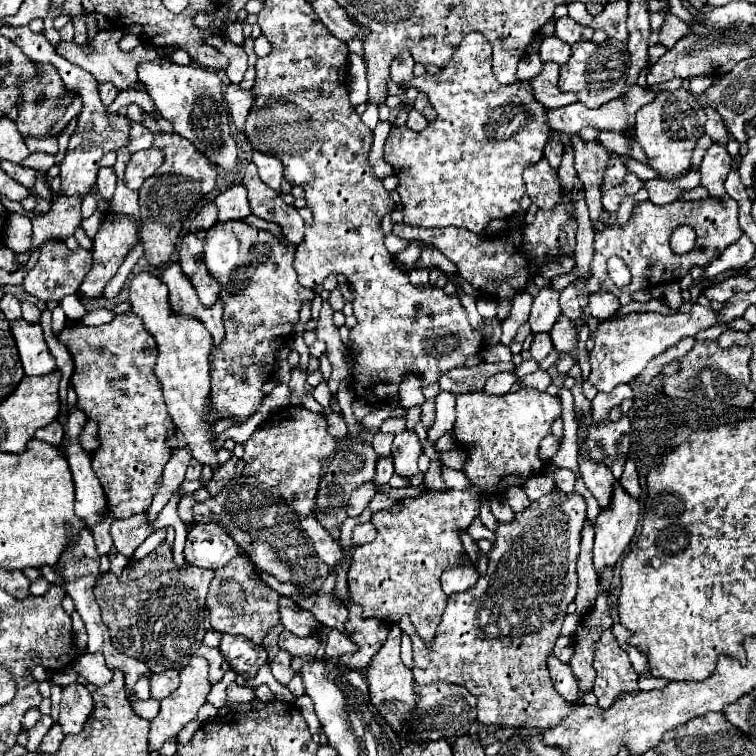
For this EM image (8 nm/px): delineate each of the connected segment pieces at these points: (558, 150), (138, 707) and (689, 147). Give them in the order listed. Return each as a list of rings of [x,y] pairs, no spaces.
[[[549,139],[545,145],[545,159],[553,169],[559,169],[561,165],[561,155],[563,155],[563,145],[557,139]]]
[[[131,691],[131,705],[133,705],[133,711],[135,711],[139,717],[147,719],[147,721],[155,719],[155,715],[157,715],[157,711],[159,711],[159,701],[155,701],[155,699],[139,701],[133,691]]]
[[[685,91],[657,95],[653,103],[639,109],[635,119],[635,137],[647,153],[649,167],[653,167],[663,181],[677,181],[689,173],[693,149],[703,133],[705,133],[703,107],[697,105],[695,97],[691,97]]]

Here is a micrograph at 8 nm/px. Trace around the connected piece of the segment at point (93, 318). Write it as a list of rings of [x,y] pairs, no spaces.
[[[97,309],[97,311],[91,311],[83,317],[83,323],[85,325],[103,325],[103,323],[111,323],[115,317],[115,313],[111,309]]]

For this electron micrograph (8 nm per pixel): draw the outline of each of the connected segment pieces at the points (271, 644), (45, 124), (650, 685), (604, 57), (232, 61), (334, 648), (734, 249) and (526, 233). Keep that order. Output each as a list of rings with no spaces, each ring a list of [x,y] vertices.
[[[277,625],[267,637],[265,637],[265,643],[263,643],[263,647],[265,647],[265,651],[267,651],[267,661],[271,661],[277,653],[279,653],[279,645],[277,645],[277,637],[279,637],[279,633],[283,631],[283,625]]]
[[[37,63],[37,77],[27,81],[21,87],[21,95],[23,95],[23,103],[19,105],[19,117],[17,117],[17,127],[19,133],[25,137],[49,137],[49,129],[63,117],[65,107],[61,105],[61,97],[67,95],[67,89],[63,85],[63,81],[57,77],[51,83],[43,83],[43,65]]]
[[[641,675],[639,677],[641,691],[647,691],[647,689],[663,689],[665,683],[669,683],[669,681],[667,679],[661,679],[661,677],[653,677],[653,675]]]
[[[607,39],[599,45],[591,41],[579,41],[577,45],[571,45],[569,61],[561,65],[559,89],[575,93],[583,105],[589,105],[589,109],[593,109],[621,95],[621,89],[625,87],[627,81],[627,71],[629,71],[629,51],[621,41]]]
[[[217,35],[217,37],[211,37],[209,43],[213,47],[217,47],[219,51],[223,51],[227,57],[229,57],[229,67],[225,69],[227,77],[231,83],[241,83],[245,71],[247,71],[247,53],[243,51],[243,47],[231,43],[225,35]]]
[[[327,629],[327,657],[343,657],[355,653],[357,647],[337,629]]]
[[[741,237],[739,241],[735,241],[733,245],[729,245],[719,259],[711,261],[707,267],[705,267],[705,277],[713,279],[717,273],[723,273],[727,269],[739,269],[743,267],[745,263],[749,263],[749,259],[755,255],[755,247],[753,243],[749,241],[749,237]]]
[[[559,201],[553,209],[537,209],[533,223],[523,223],[517,229],[495,237],[497,245],[493,245],[493,237],[469,233],[467,229],[443,227],[443,229],[417,229],[405,223],[393,223],[393,233],[401,239],[419,239],[435,245],[447,259],[457,265],[457,275],[473,285],[481,295],[493,299],[497,303],[497,319],[505,321],[511,309],[511,299],[515,293],[523,291],[532,277],[537,275],[539,267],[547,261],[561,261],[569,251],[575,249],[577,223],[575,215],[569,215],[563,201]]]

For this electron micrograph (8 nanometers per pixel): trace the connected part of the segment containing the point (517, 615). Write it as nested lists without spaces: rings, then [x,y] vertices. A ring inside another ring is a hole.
[[[553,489],[553,493],[543,495],[537,501],[531,501],[531,505],[521,511],[515,513],[511,523],[499,523],[495,529],[495,543],[491,545],[489,551],[489,561],[487,561],[487,573],[481,575],[477,579],[477,585],[473,585],[473,589],[467,589],[465,593],[453,593],[447,599],[447,609],[445,615],[439,623],[437,629],[437,637],[433,641],[431,649],[425,649],[425,643],[421,641],[421,637],[417,635],[411,619],[407,619],[405,615],[399,621],[399,627],[403,633],[407,633],[413,641],[413,677],[415,683],[419,685],[431,685],[437,681],[445,681],[445,683],[455,683],[455,685],[463,685],[467,687],[475,697],[477,697],[477,707],[479,707],[479,721],[485,725],[505,725],[505,727],[521,727],[521,725],[529,725],[529,727],[539,727],[539,729],[547,729],[547,727],[555,727],[563,717],[567,717],[573,709],[573,703],[565,701],[561,695],[557,695],[557,691],[553,689],[549,671],[547,671],[547,657],[551,655],[551,649],[559,637],[559,629],[563,623],[563,617],[567,615],[567,605],[573,603],[575,593],[577,593],[577,555],[579,555],[579,543],[581,543],[581,529],[587,521],[587,501],[579,495],[579,493],[565,493],[561,489]]]

